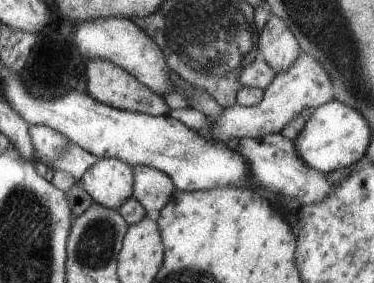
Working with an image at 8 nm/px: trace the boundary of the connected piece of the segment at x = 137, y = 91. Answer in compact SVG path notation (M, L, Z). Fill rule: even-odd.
M93 57L87 60L86 90L91 98L97 102L155 116L169 116L170 108L163 97L155 94L150 88L143 86L135 77L132 77L124 68L117 66L109 59Z

